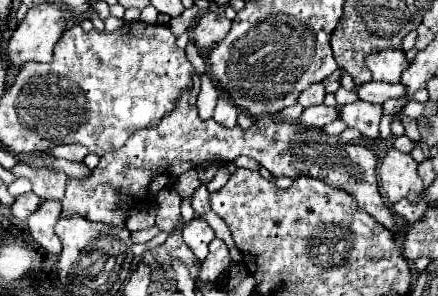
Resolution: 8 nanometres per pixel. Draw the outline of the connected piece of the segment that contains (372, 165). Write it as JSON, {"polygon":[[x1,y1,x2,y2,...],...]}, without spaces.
{"polygon":[[185,88,185,92,177,100,175,110,169,112,169,116,163,116,155,126,133,132,133,136,129,136,129,140,121,148,105,152,105,156,99,160,97,168,85,182,69,180,65,198,61,200,63,216,81,214,89,220,123,226,127,210,149,202,145,196,149,194,151,186,155,196,161,188,173,186,179,174,197,168,205,160,221,158,223,162,233,162,239,156,249,156,265,166,275,178,317,176,333,188,351,194,357,206,371,214,385,228,395,232,399,230,393,212,383,204,383,198,379,194,375,178,377,156,367,146,351,142,343,144,335,136,325,136,321,128,309,128,301,122,283,122,275,116,257,118,249,130,241,130,239,126,223,128,215,120,201,122,197,106,189,104,191,92,193,88]]}

